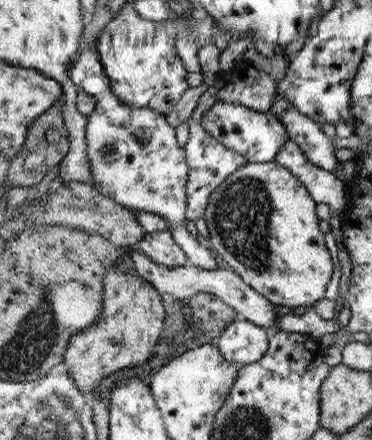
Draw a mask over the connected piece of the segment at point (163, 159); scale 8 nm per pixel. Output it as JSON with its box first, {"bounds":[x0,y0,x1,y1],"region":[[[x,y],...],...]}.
{"bounds":[68,38,219,270],"region":[[[98,38],[95,39],[94,43],[91,43],[89,49],[87,51],[83,51],[81,56],[75,63],[73,63],[68,75],[70,79],[80,87],[80,90],[86,92],[87,94],[91,94],[95,97],[96,105],[93,109],[93,112],[87,117],[86,124],[86,143],[87,145],[87,156],[89,156],[89,164],[91,164],[91,176],[93,176],[93,183],[91,186],[101,194],[101,196],[105,198],[111,198],[113,202],[119,204],[125,209],[133,210],[133,212],[152,212],[161,216],[161,218],[165,219],[169,225],[171,225],[170,234],[173,236],[175,243],[177,243],[186,254],[186,257],[189,260],[189,263],[193,266],[205,269],[205,270],[217,270],[219,269],[219,265],[215,260],[215,257],[212,255],[212,251],[203,247],[197,240],[195,236],[195,232],[192,228],[185,226],[185,220],[187,220],[187,209],[188,209],[188,180],[189,180],[189,166],[187,165],[187,160],[185,159],[185,151],[183,148],[177,145],[177,139],[175,138],[175,128],[173,128],[166,119],[165,114],[161,114],[160,112],[155,112],[151,108],[140,108],[139,110],[134,110],[127,104],[123,104],[112,91],[112,83],[109,80],[107,73],[104,71],[104,65],[101,64],[100,57],[97,56],[96,43]]]}

